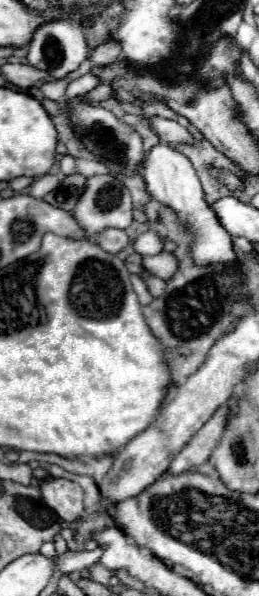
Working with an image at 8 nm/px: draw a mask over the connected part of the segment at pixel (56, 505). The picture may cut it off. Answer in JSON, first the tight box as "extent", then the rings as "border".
{"extent":[40,479,84,523],"border":[[[48,479],[40,490],[44,502],[62,521],[72,523],[82,515],[84,509],[84,491],[78,483],[68,479]]]}

